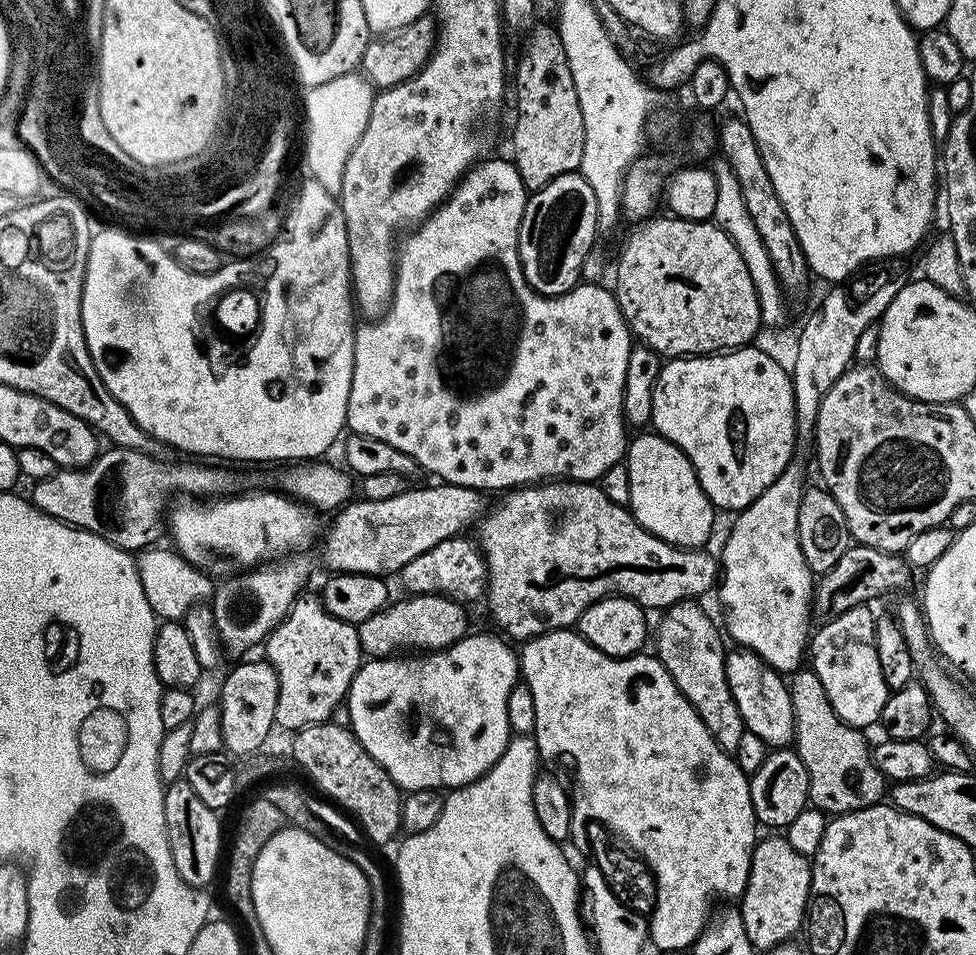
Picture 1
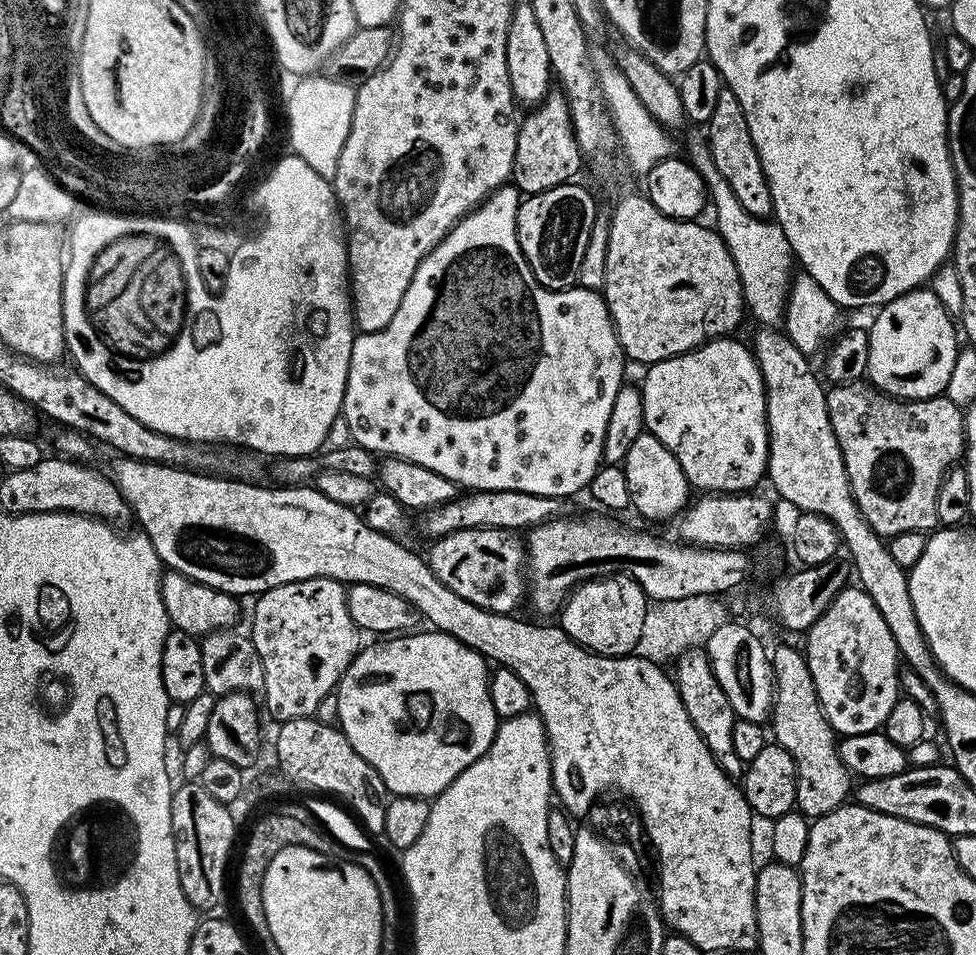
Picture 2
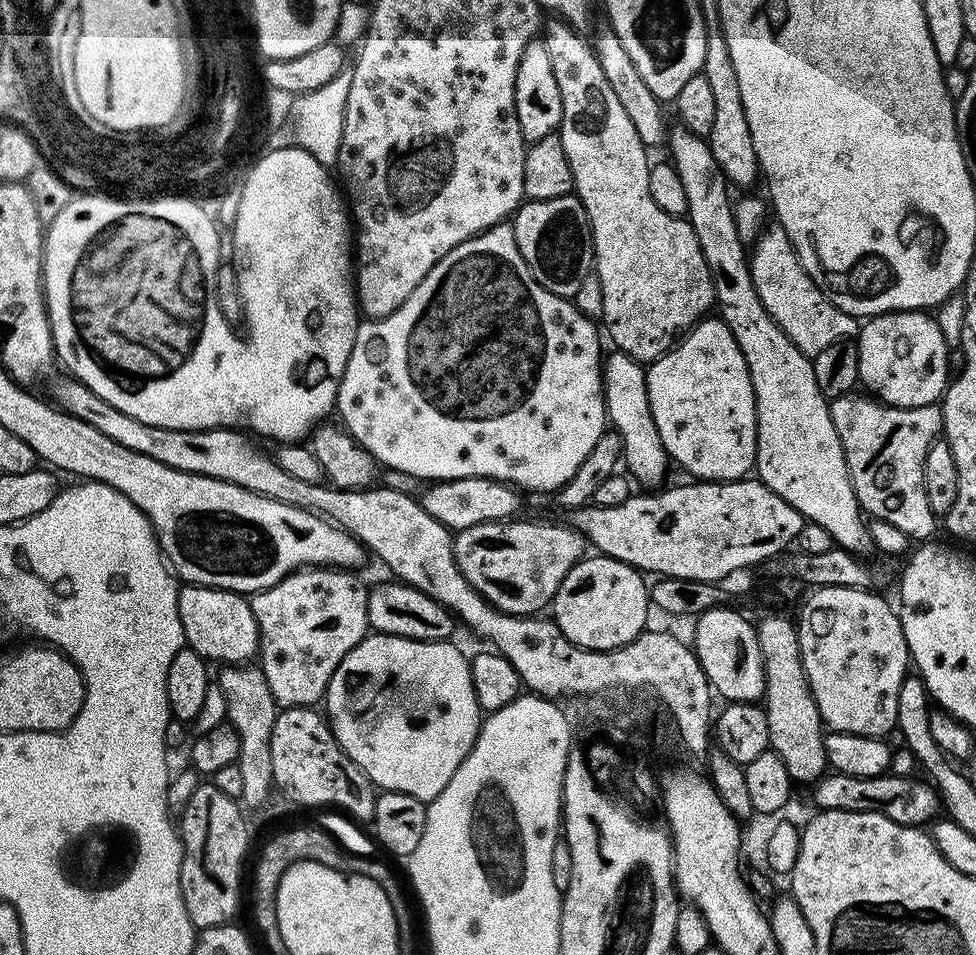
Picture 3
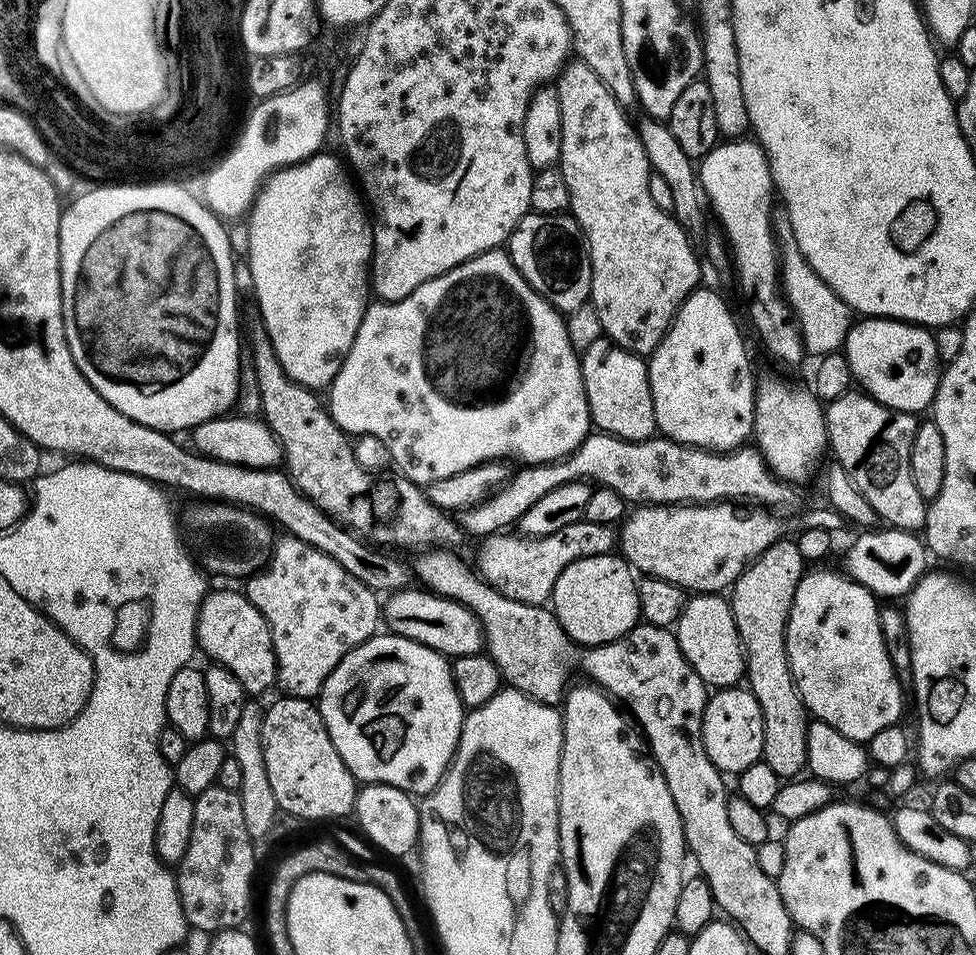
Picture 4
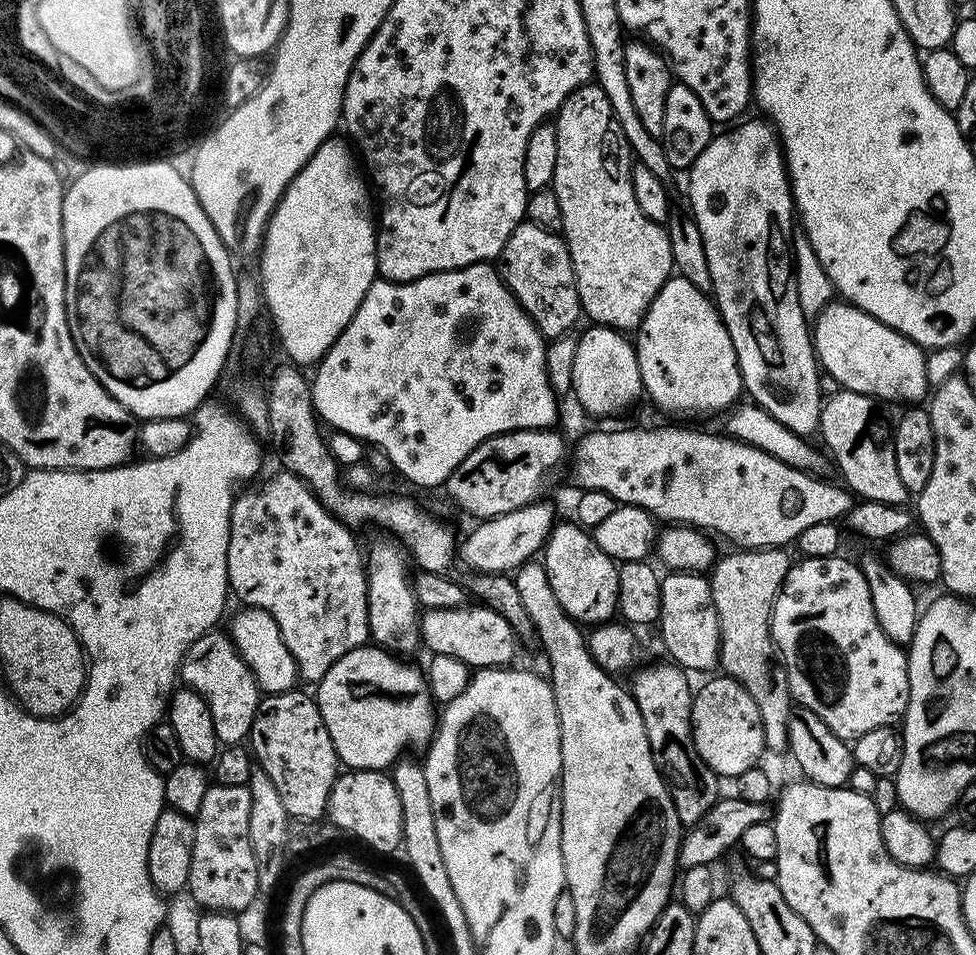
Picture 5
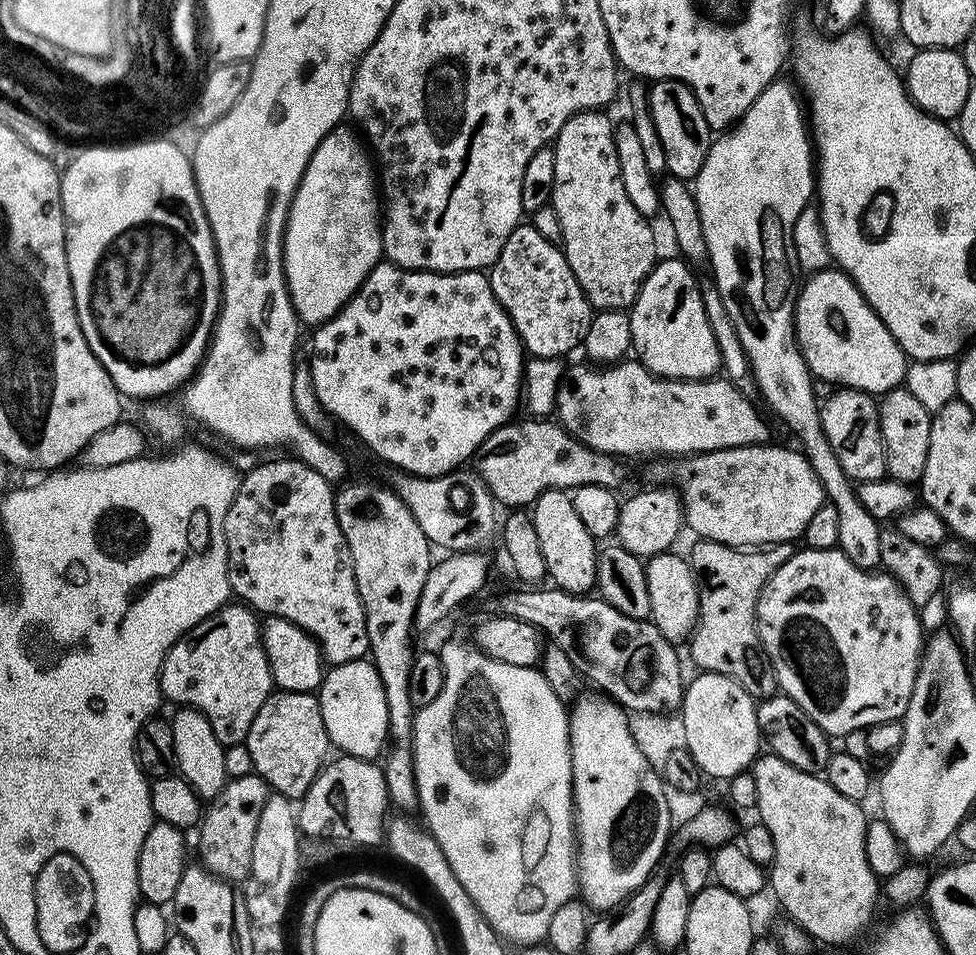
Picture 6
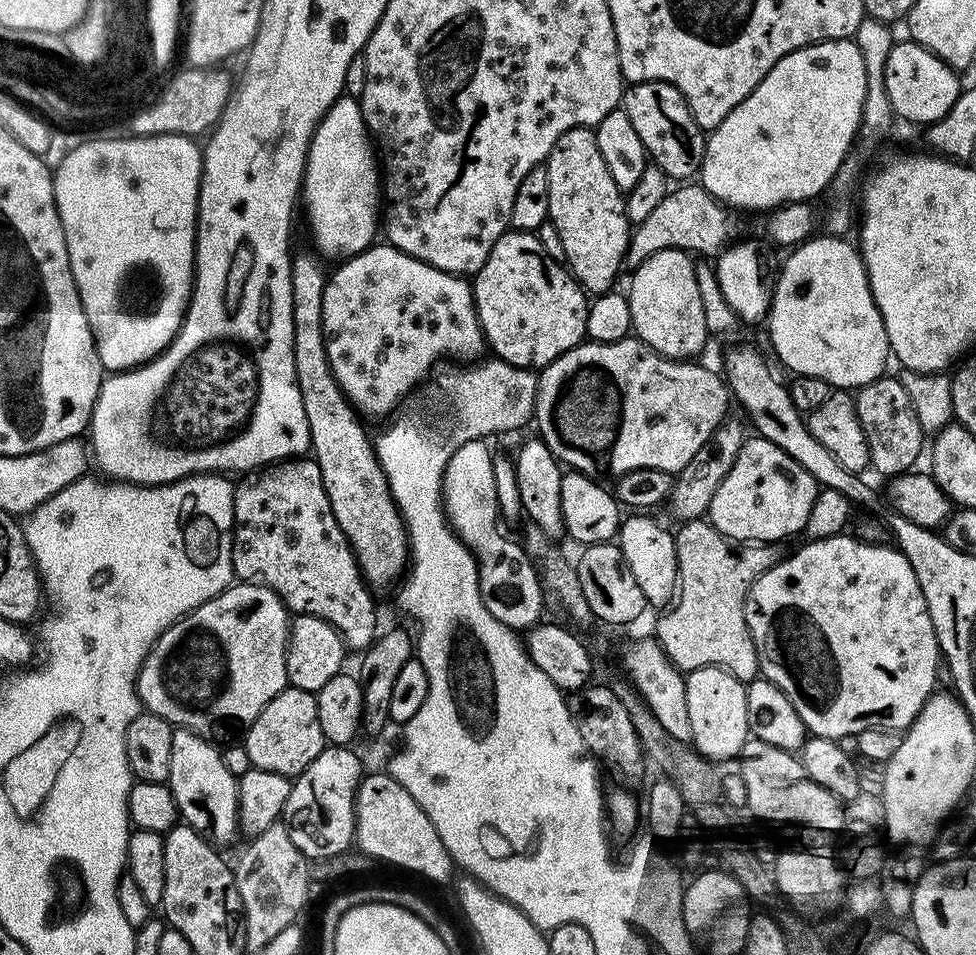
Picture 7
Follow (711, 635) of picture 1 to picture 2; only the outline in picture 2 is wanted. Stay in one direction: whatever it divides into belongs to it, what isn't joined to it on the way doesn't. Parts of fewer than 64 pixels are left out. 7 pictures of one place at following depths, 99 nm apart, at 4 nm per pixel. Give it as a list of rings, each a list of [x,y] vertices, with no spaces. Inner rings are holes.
[[[699,647],[690,648],[675,661],[674,683],[680,692],[682,706],[686,706],[686,714],[690,714],[690,722],[694,722],[694,730],[706,742],[710,754],[722,766],[727,776],[736,778],[745,771],[745,761],[734,754],[734,726],[738,719],[736,712],[730,706],[726,694],[722,694],[722,686],[718,686],[718,678],[714,678],[714,670],[708,661],[707,651]]]

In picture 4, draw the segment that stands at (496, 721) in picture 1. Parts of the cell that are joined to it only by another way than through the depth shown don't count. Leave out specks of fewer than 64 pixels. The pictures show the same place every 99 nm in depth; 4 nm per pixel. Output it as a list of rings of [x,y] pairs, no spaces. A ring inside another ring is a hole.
[[[374,635],[344,655],[326,678],[318,707],[334,750],[342,754],[342,762],[346,762],[357,781],[365,785],[389,784],[424,798],[448,771],[460,741],[466,709],[452,677],[449,657],[405,636],[387,635]]]

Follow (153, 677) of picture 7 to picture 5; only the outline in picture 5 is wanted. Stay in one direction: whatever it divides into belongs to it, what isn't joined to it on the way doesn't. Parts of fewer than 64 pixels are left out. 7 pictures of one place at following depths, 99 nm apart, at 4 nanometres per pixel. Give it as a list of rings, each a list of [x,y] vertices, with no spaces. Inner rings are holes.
[[[213,630],[202,638],[198,638],[186,650],[184,661],[180,663],[178,676],[187,687],[193,688],[199,696],[210,706],[210,718],[214,718],[214,730],[217,741],[221,745],[244,744],[251,737],[252,723],[262,699],[259,686],[256,685],[254,674],[246,666],[246,662],[232,644],[232,637],[227,631]]]

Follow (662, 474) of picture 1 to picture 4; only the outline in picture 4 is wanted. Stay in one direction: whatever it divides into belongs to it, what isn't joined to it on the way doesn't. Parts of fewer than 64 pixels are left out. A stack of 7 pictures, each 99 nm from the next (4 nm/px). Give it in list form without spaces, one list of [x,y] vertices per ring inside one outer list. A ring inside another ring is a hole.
[[[601,338],[583,349],[580,365],[592,423],[599,431],[623,440],[650,440],[657,435],[645,357],[628,352],[613,340]]]

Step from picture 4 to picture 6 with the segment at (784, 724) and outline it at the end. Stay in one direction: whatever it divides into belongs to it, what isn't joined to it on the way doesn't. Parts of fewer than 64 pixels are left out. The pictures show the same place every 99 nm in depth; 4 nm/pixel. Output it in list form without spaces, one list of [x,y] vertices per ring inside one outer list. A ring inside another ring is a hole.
[[[697,539],[690,563],[700,589],[700,613],[692,631],[692,660],[697,669],[717,672],[738,682],[757,701],[777,695],[778,685],[772,663],[760,645],[756,629],[756,607],[766,582],[790,555],[788,544],[764,546],[759,550],[731,548],[713,540]]]

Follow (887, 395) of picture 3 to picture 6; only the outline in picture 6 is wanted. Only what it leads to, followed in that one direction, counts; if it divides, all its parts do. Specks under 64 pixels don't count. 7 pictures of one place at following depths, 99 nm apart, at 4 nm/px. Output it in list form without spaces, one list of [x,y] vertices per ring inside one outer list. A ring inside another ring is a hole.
[[[828,266],[823,271],[816,271],[807,277],[808,281],[799,285],[796,294],[796,345],[799,346],[800,352],[804,356],[804,361],[808,367],[809,372],[817,380],[828,380],[829,383],[835,386],[843,386],[846,388],[857,388],[860,392],[867,392],[869,394],[883,394],[889,392],[891,388],[899,388],[905,383],[905,372],[909,367],[909,361],[904,355],[904,351],[898,346],[898,342],[890,334],[890,330],[878,318],[878,314],[866,302],[866,298],[858,290],[858,286],[854,281],[842,271],[835,267]]]

